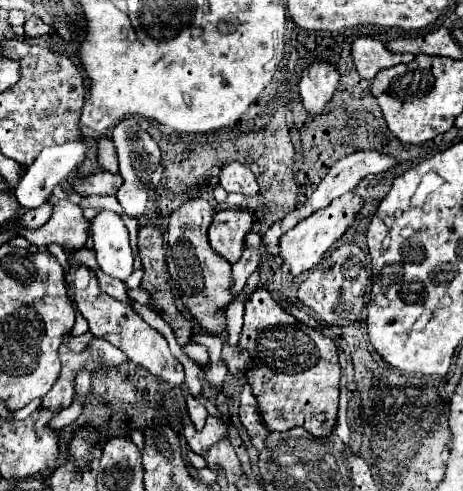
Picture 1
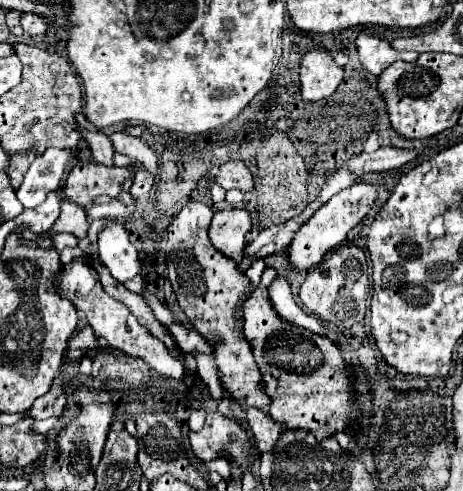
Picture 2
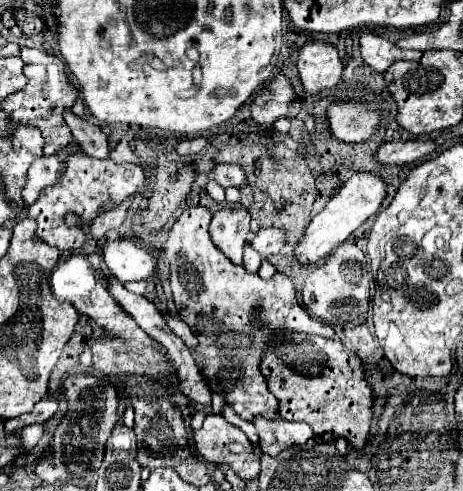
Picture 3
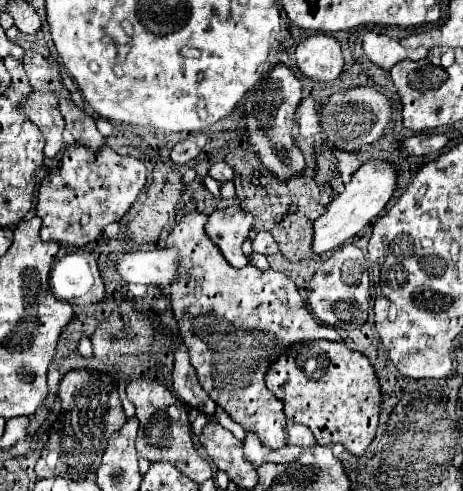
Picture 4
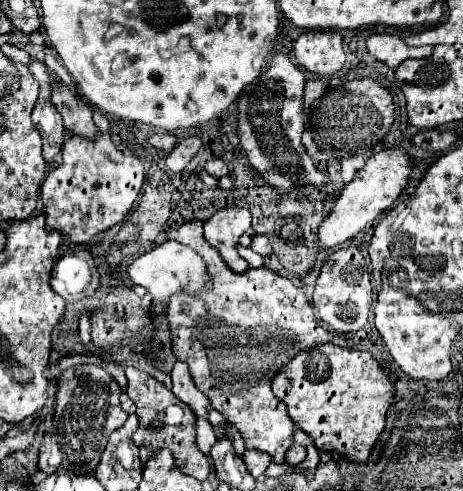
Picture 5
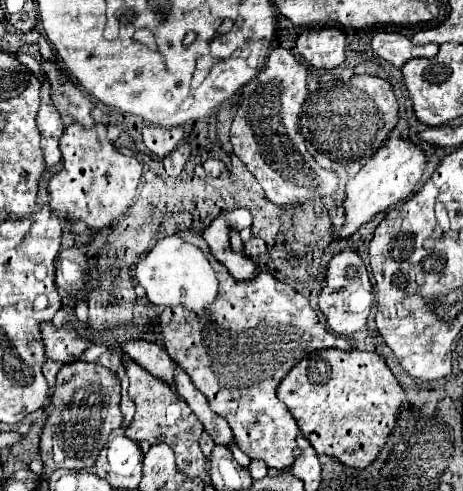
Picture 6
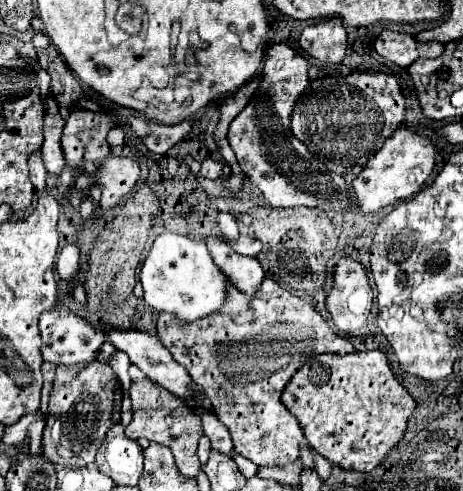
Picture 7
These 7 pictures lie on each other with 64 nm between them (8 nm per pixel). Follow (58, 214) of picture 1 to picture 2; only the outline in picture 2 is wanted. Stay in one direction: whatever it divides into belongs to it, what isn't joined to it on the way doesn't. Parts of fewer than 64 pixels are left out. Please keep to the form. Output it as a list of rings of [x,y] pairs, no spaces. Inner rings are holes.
[[[64,202],[62,204],[62,212],[60,218],[56,222],[56,228],[52,228],[52,232],[72,232],[76,238],[84,238],[88,232],[88,218],[86,212],[82,208],[76,208],[74,204]]]

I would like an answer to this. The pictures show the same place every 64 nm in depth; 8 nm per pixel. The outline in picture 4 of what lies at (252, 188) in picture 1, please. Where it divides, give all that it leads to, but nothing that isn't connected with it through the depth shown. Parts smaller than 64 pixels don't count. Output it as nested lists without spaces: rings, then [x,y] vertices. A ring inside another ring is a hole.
[[[216,162],[210,166],[208,174],[212,178],[216,178],[218,182],[226,182],[226,180],[234,180],[236,178],[236,170],[232,166],[228,166],[226,162]]]

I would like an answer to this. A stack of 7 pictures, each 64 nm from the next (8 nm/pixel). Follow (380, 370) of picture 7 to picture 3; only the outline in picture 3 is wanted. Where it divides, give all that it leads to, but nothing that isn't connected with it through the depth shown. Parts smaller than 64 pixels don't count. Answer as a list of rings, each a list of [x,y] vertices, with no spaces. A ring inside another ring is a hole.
[[[292,334],[284,336],[284,340],[272,340],[268,352],[264,356],[262,374],[266,376],[270,392],[280,400],[280,416],[290,422],[306,422],[314,430],[314,438],[318,442],[332,442],[336,438],[346,438],[352,448],[360,450],[364,448],[368,436],[370,436],[370,420],[372,420],[372,406],[374,406],[374,394],[370,384],[364,376],[362,360],[344,350],[340,342],[334,342],[330,338],[320,336],[304,336],[304,334]]]

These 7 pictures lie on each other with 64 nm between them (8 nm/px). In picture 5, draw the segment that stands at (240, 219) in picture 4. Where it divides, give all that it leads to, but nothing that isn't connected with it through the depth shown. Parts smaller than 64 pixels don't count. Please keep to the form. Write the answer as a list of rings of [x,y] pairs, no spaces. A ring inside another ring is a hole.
[[[230,206],[218,210],[204,222],[204,238],[212,248],[218,250],[228,268],[236,274],[244,274],[250,268],[248,262],[236,250],[238,238],[250,228],[250,220],[252,216],[248,210]]]

